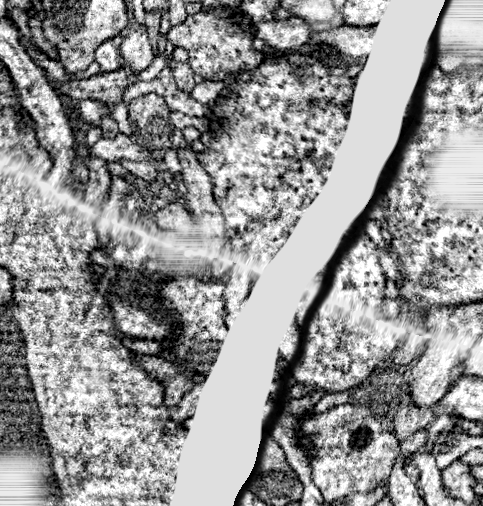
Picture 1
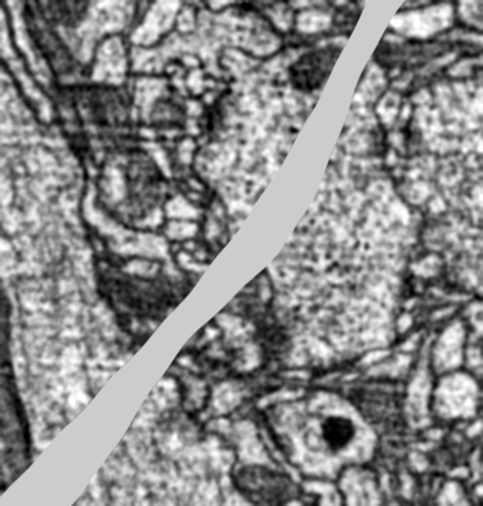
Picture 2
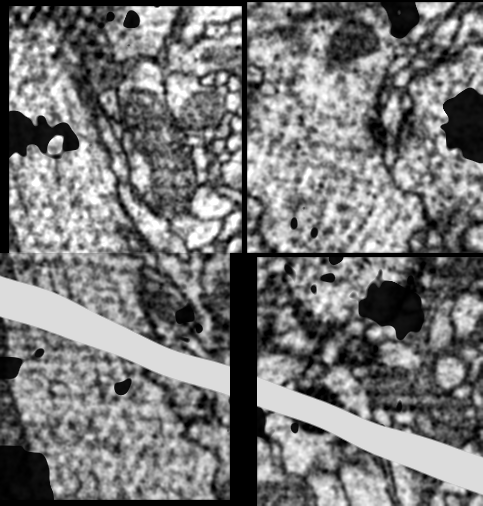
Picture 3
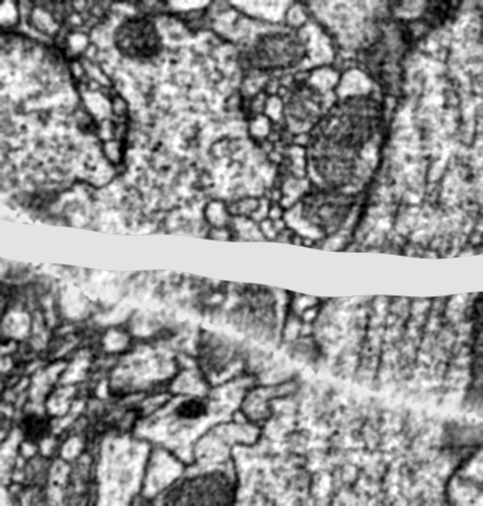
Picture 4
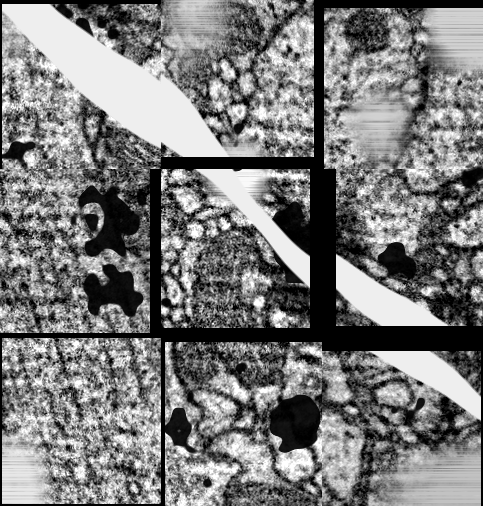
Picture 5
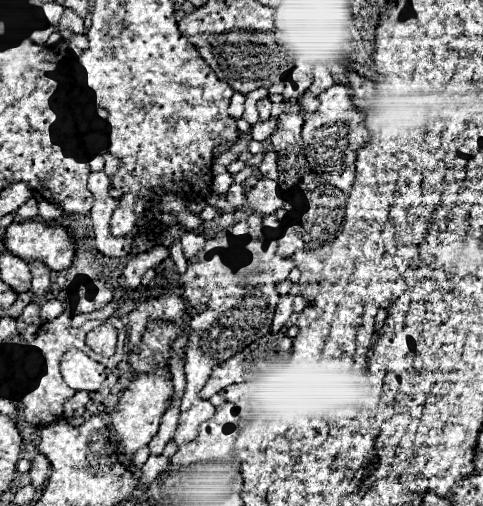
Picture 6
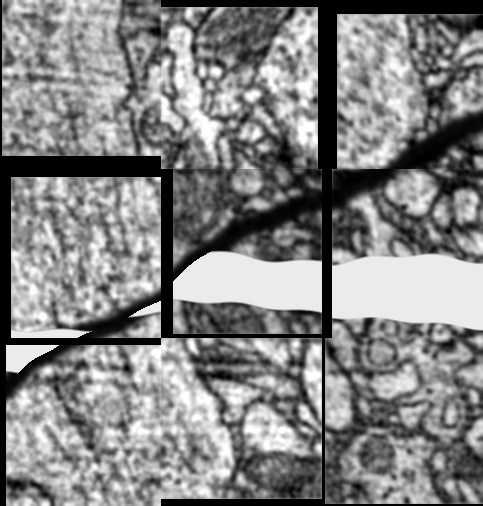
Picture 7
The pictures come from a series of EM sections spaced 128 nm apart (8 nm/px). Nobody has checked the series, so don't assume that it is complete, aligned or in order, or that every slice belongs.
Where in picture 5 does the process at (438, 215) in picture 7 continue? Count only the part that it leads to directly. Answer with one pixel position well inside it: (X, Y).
(462, 274)

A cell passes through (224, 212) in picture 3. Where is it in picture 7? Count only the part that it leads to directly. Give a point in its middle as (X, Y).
(248, 179)

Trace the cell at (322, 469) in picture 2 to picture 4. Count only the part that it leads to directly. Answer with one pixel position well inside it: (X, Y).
(177, 426)

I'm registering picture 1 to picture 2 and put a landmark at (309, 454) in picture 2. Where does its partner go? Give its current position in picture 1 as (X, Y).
(332, 462)

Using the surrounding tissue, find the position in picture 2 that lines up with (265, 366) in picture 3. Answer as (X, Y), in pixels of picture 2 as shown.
(254, 379)

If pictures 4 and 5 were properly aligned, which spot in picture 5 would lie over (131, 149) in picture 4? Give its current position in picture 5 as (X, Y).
(365, 160)

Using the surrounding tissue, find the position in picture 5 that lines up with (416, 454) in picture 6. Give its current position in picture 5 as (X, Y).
(57, 465)

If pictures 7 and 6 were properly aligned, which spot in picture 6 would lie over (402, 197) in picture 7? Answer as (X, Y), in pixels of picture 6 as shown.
(72, 249)

